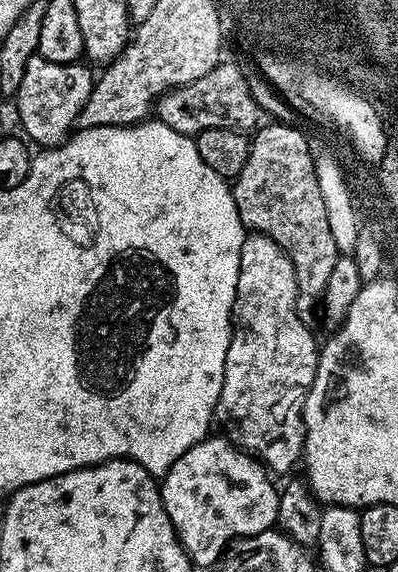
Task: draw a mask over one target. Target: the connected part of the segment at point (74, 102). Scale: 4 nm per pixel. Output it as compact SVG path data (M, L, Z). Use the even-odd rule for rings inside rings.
M36 54L28 61L20 89L16 96L18 119L22 122L25 138L42 149L57 147L65 143L71 134L76 117L90 99L95 84L95 76L90 76L91 68L85 62L53 63Z

